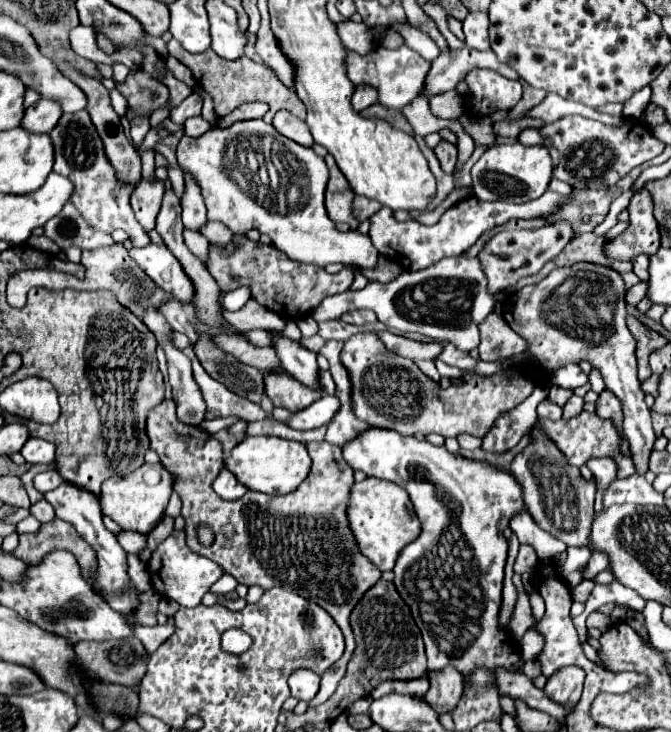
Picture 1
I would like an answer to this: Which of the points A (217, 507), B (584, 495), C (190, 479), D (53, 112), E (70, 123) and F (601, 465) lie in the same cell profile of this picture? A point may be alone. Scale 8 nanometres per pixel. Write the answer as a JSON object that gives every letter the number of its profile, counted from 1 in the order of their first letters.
{"A":1,"B":2,"C":1,"D":3,"E":4,"F":5}

